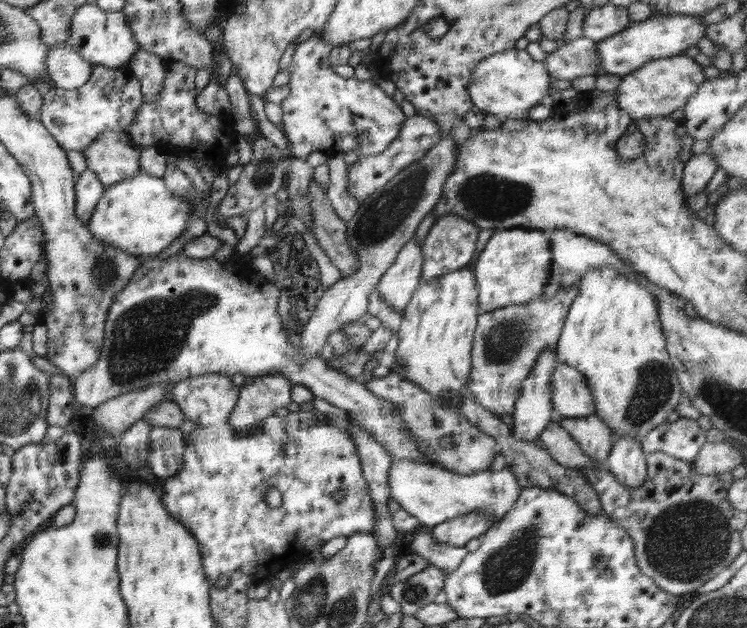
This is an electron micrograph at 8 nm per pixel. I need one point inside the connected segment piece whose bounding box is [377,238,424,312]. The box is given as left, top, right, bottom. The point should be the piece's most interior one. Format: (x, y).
(399, 282)

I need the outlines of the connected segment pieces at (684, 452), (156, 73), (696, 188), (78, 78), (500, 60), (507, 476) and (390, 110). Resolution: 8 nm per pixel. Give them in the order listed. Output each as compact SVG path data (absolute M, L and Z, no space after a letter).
M680 417L675 422L654 428L640 443L644 454L660 451L685 461L692 461L706 441L705 431L696 420Z
M140 49L130 60L131 70L134 76L140 80L143 100L156 102L160 88L164 84L164 64L161 57Z
M708 152L692 156L683 170L683 192L692 197L703 192L712 180L717 166L716 158Z
M54 44L48 48L46 69L54 86L74 90L84 86L92 74L91 62L84 60L76 50L65 44Z
M514 47L478 62L472 70L468 92L473 106L498 116L502 121L507 118L526 119L530 108L540 104L540 100L550 94L550 84L552 78L546 71L546 65L532 59L526 49Z
M392 459L392 465L388 469L388 490L392 499L396 500L402 509L407 510L413 517L416 517L422 526L431 529L433 525L440 524L458 515L472 511L488 511L490 513L490 526L496 525L520 496L518 480L512 472L505 469L500 471L484 470L474 474L458 474L457 472L443 469L438 464L424 463L424 461L412 461L412 459Z
M315 33L297 46L287 68L290 72L288 97L280 105L282 105L282 132L288 140L291 155L304 159L318 151L328 154L358 151L363 156L378 155L398 137L401 126L407 119L406 114L402 113L400 105L392 97L388 97L376 83L370 80L351 80L336 74L327 59L331 50L334 50L334 45Z

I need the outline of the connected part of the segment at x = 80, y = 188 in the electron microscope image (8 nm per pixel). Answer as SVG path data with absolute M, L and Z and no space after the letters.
M86 169L76 177L76 213L81 222L87 224L93 216L96 204L107 190L93 170Z

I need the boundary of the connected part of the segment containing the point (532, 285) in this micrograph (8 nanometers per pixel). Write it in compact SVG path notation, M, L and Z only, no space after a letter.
M516 227L496 232L480 251L476 266L474 266L474 277L479 289L479 314L492 312L492 310L504 308L504 306L512 306L512 304L528 304L528 302L543 298L544 289L550 281L552 267L550 232L547 230Z

